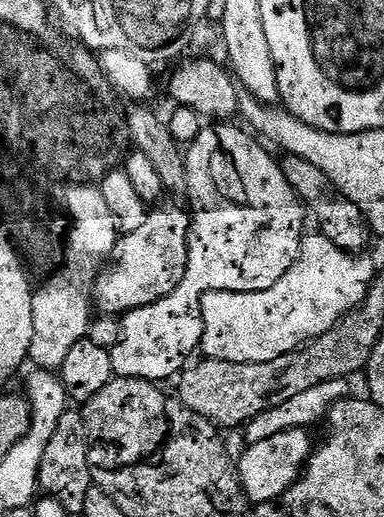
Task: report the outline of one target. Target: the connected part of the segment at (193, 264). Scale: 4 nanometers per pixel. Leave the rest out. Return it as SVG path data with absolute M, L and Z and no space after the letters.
M232 124L205 125L208 127L193 140L192 147L187 147L186 150L186 165L188 167L186 197L192 201L192 206L190 205L192 228L190 231L190 265L184 277L182 294L185 294L188 298L193 298L193 300L199 299L202 292L210 290L217 290L218 292L262 292L266 288L274 288L274 284L278 284L278 280L282 280L282 276L286 276L286 272L290 272L290 268L294 268L294 264L300 259L300 244L304 241L306 233L306 227L304 227L304 214L306 218L305 207L302 205L300 199L296 197L296 193L290 188L281 163L279 161L275 162L259 146L261 143L251 133L248 133L249 135L243 134L238 127L228 125Z

